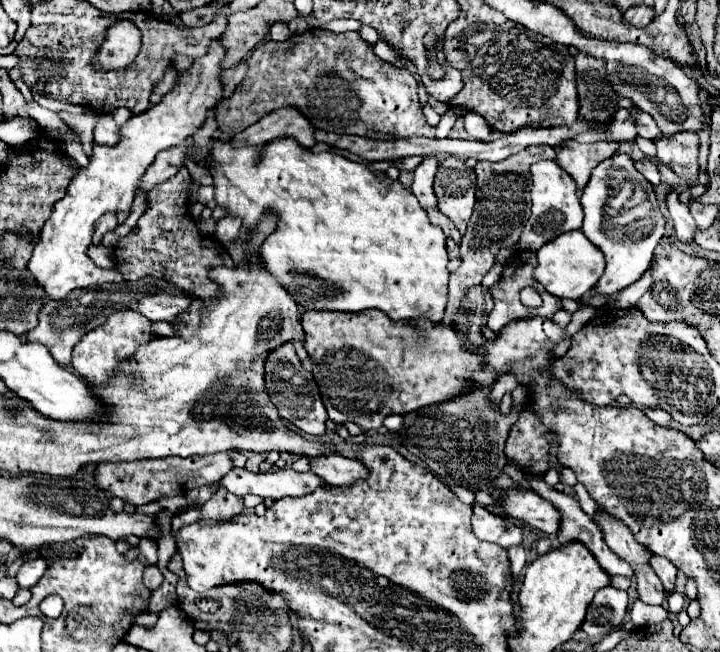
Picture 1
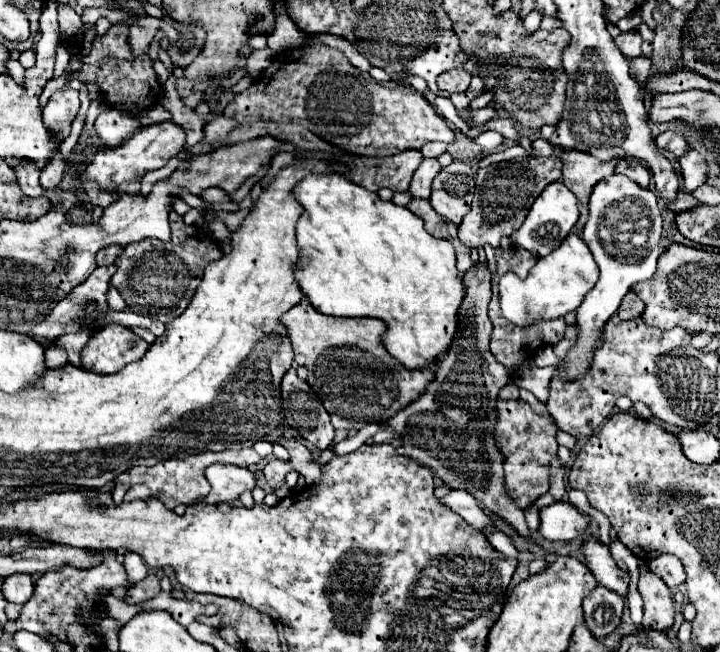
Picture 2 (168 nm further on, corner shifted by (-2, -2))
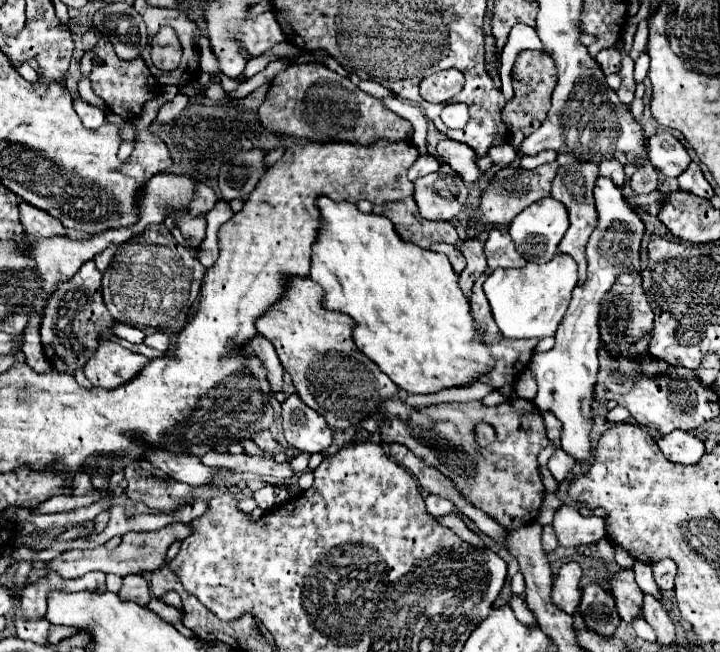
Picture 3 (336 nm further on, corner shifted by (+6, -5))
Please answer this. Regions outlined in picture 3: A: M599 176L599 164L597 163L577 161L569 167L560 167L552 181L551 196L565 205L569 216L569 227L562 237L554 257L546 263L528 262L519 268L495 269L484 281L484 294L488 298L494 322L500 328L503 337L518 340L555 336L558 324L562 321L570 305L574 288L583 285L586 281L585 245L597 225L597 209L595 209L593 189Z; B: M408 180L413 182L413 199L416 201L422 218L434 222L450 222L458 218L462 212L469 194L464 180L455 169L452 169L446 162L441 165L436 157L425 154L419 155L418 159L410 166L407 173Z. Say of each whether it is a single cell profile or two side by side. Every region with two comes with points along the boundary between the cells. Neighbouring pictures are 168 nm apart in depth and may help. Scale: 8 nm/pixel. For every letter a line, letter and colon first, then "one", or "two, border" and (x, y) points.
A: two, border (556, 252), (566, 253), (573, 259), (577, 266), (579, 284)
B: two, border (441, 166), (427, 174), (413, 182)

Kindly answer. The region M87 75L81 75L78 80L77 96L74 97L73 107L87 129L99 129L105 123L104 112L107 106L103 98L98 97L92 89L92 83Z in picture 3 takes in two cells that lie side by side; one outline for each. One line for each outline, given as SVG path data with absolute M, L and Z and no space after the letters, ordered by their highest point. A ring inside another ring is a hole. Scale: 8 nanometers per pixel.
M83 74L80 76L80 79L78 80L78 91L76 94L78 97L84 99L84 101L87 101L88 104L98 107L105 112L108 107L104 103L103 98L98 97L98 95L94 93L89 78L89 76Z
M78 96L74 97L73 107L87 129L99 129L105 123L107 115Z

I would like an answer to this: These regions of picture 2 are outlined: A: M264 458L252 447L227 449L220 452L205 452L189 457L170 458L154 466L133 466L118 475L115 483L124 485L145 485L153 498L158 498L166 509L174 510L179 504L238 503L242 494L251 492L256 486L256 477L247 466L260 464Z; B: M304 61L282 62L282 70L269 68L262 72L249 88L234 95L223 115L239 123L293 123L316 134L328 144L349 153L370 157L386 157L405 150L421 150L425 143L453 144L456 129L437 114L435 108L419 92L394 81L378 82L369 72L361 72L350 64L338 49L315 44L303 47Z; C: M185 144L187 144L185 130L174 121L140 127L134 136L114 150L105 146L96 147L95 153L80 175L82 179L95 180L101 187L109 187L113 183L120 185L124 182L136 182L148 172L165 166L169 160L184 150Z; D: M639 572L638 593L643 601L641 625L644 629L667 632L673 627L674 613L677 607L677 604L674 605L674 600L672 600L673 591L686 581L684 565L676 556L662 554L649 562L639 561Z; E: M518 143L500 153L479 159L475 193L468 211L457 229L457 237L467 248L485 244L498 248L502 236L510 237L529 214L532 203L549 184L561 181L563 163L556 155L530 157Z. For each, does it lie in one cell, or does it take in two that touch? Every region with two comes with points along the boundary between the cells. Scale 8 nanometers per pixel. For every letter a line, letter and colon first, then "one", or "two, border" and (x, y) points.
A: two, border (246, 467), (233, 463), (211, 463), (203, 471), (210, 487), (208, 494), (199, 501)
B: one
C: one
D: two, border (648, 562), (647, 567), (673, 590)
E: two, border (530, 157), (496, 161), (479, 168)

